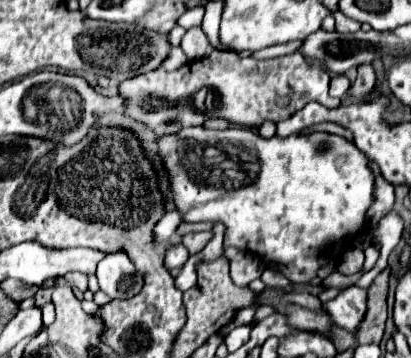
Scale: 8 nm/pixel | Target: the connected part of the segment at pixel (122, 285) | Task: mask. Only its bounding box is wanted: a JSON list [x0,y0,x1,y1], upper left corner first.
[96,252,144,298]

